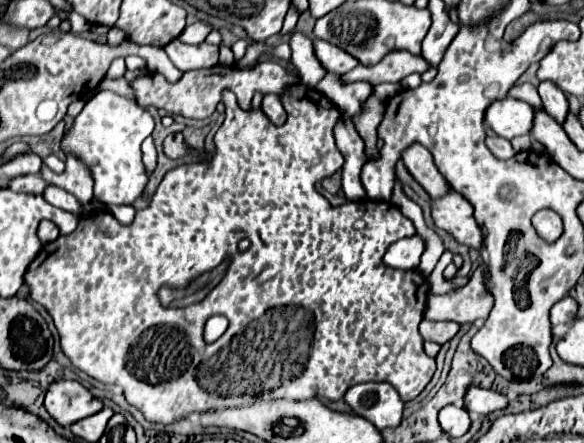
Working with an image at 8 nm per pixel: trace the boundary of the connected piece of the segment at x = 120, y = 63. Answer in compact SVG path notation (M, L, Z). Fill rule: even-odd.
M118 57L118 59L112 61L112 65L110 65L110 69L108 69L108 77L110 77L110 79L120 79L120 77L124 77L126 71L128 71L128 69L126 69L124 59Z

